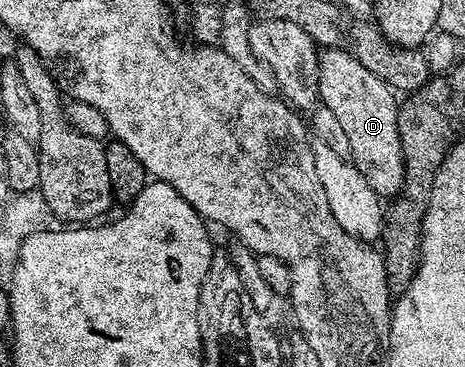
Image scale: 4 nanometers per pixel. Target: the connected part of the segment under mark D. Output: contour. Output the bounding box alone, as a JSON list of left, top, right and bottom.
[318,49,404,200]

